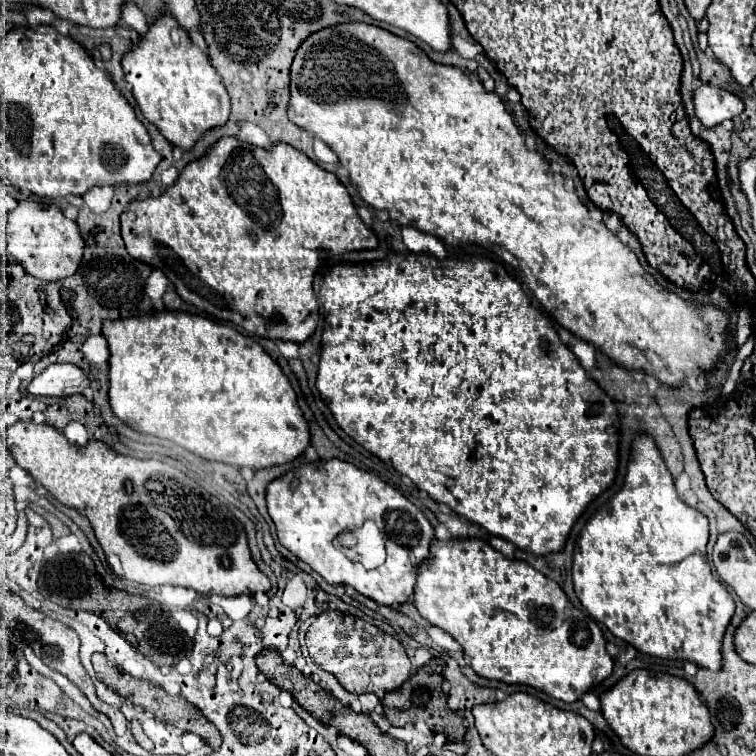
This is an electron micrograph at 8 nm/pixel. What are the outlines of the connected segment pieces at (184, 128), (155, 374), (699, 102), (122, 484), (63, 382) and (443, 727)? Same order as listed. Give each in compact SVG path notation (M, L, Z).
M166 14L150 24L140 44L124 56L122 68L144 118L152 122L172 146L192 150L208 130L228 122L230 98L218 72L172 16Z
M166 310L166 312L144 314L144 316L120 320L120 322L106 322L106 330L102 330L102 334L108 340L108 346L110 346L110 352L112 352L112 356L110 356L110 406L112 406L114 414L122 422L126 422L130 428L134 428L142 434L150 434L150 436L180 444L182 448L190 450L192 454L196 454L200 458L224 462L224 464L230 464L230 466L252 468L252 470L292 462L298 456L302 456L304 450L308 448L308 444L310 444L308 422L306 422L306 418L304 418L304 414L298 406L296 392L292 390L288 378L284 376L280 366L270 358L270 354L258 342L240 334L236 328L226 326L226 324L218 324L218 322L214 322L210 318L204 318L204 316L198 316L198 314Z
M700 86L694 90L694 116L706 126L712 128L724 120L732 120L742 114L744 106L738 96L718 90L714 86Z
M18 420L8 428L8 450L12 452L14 460L58 502L86 512L106 554L106 562L118 578L150 586L174 584L192 588L198 594L218 596L256 594L270 590L268 576L262 574L252 562L246 532L240 520L216 496L198 486L178 468L160 460L138 460L116 454L98 440L92 440L84 446L70 444L60 430L48 424L34 424L32 420Z
M52 364L26 386L32 396L70 396L80 394L88 386L86 374L74 364Z
M432 658L426 666L416 670L416 674L412 674L398 690L388 692L382 704L384 704L384 716L392 726L404 726L408 722L424 720L434 732L442 732L448 740L452 742L464 740L466 728L462 724L462 718L448 708L446 694L442 694L442 658Z

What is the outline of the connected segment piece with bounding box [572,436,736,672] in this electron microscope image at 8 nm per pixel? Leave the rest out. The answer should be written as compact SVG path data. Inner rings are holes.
M636 438L634 440L634 448L632 448L632 458L628 464L628 472L626 472L626 480L622 490L610 500L610 506L604 506L602 510L596 512L596 516L584 526L580 540L576 544L574 550L574 566L572 566L572 580L574 580L574 590L576 596L580 598L582 606L602 624L606 624L606 628L620 640L626 640L628 644L634 646L636 650L640 650L642 654L648 656L656 656L656 658L664 658L664 660L690 660L702 668L708 668L712 672L718 672L722 668L722 638L726 634L726 628L734 616L736 604L730 596L730 592L720 586L720 582L712 576L710 564L706 560L706 544L708 544L708 520L702 512L698 512L696 508L684 504L674 488L674 480L670 478L670 472L666 470L666 464L662 462L662 456L658 454L654 442L650 442L648 438Z

